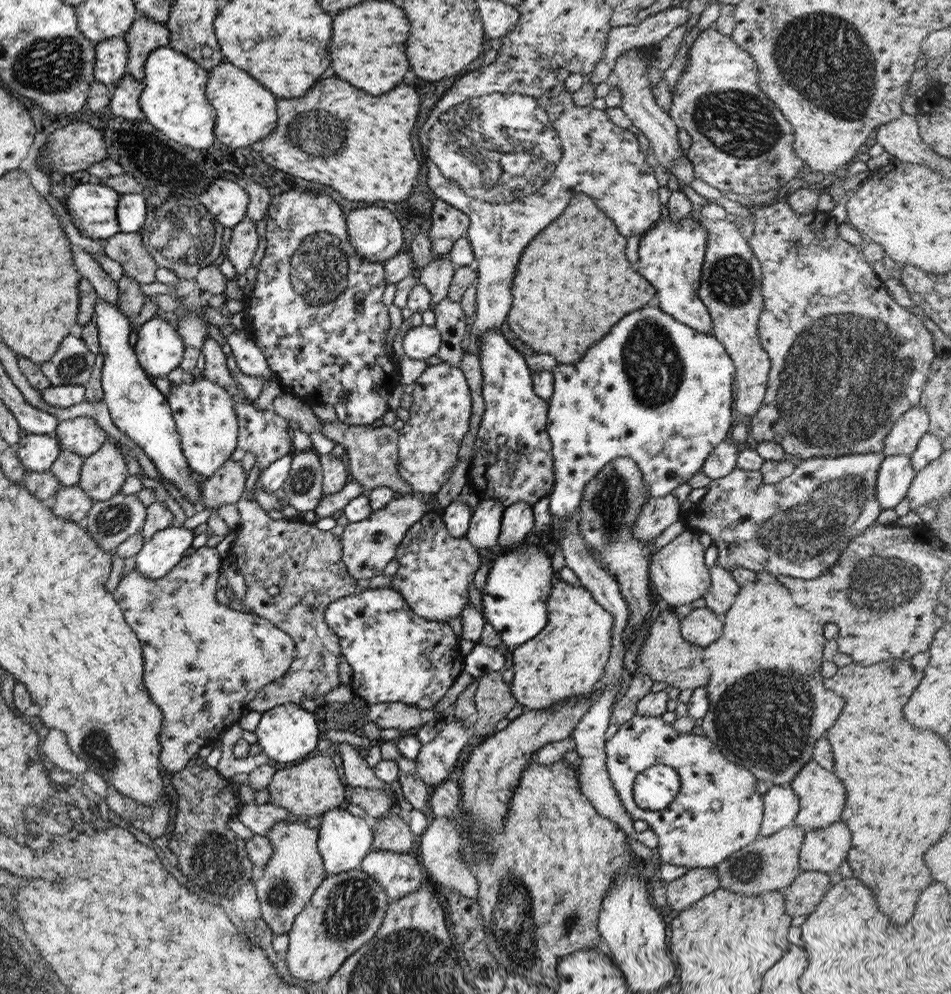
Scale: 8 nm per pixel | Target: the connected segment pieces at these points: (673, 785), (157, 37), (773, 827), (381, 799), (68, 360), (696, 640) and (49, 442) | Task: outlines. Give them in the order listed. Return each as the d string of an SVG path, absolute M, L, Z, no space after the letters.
M653 765L640 772L632 782L632 799L639 808L661 810L680 789L678 772L665 765Z
M138 14L130 22L128 31L123 36L128 48L126 72L135 80L143 80L143 65L147 55L154 48L167 47L168 36L166 25Z
M769 785L768 790L762 794L763 812L758 835L767 837L791 825L796 818L799 806L799 797L790 789L789 785Z
M387 785L387 789L364 789L361 787L352 787L351 794L349 794L350 804L359 806L365 812L365 818L372 822L380 819L382 816L389 814L389 806L393 804L394 797L392 791Z
M67 334L58 344L51 360L38 365L51 387L85 385L95 355L80 339Z
M707 607L694 608L679 621L680 635L691 644L704 647L711 644L722 631L721 618L717 618Z
M25 434L16 442L15 451L25 470L43 472L49 470L61 448L53 434Z

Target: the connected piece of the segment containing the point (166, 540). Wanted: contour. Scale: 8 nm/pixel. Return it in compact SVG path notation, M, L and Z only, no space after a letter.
M175 523L154 532L135 554L135 570L148 580L163 580L184 558L183 553L191 547L194 535L194 531Z

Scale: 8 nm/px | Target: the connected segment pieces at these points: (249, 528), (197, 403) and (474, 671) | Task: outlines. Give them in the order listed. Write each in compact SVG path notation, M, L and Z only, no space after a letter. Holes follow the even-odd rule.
M240 498L235 502L235 506L240 521L239 526L233 530L236 540L229 558L235 563L235 568L243 578L245 593L241 602L249 608L249 612L253 612L253 615L267 620L273 627L283 631L294 644L294 655L288 669L274 680L275 682L257 690L257 694L248 704L248 709L260 714L280 704L299 703L303 698L313 699L319 703L323 700L325 693L340 684L337 673L340 646L337 635L324 622L325 607L339 597L355 595L359 592L356 588L356 580L347 574L341 560L340 538L329 531L317 529L311 523L284 518L273 520L249 498ZM271 586L279 589L279 594L275 597L267 594L267 589Z
M185 377L181 384L171 384L166 401L189 468L201 476L211 476L230 459L236 448L238 426L232 396L215 381L203 377L191 381Z
M478 642L473 649L464 656L462 670L478 679L488 672L502 671L507 667L504 653L495 649L480 645Z

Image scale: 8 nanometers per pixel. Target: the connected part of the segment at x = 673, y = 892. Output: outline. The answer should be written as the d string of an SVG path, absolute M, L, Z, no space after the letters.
M714 867L693 868L679 878L666 883L666 905L671 910L668 918L686 911L696 900L707 896L719 887Z

